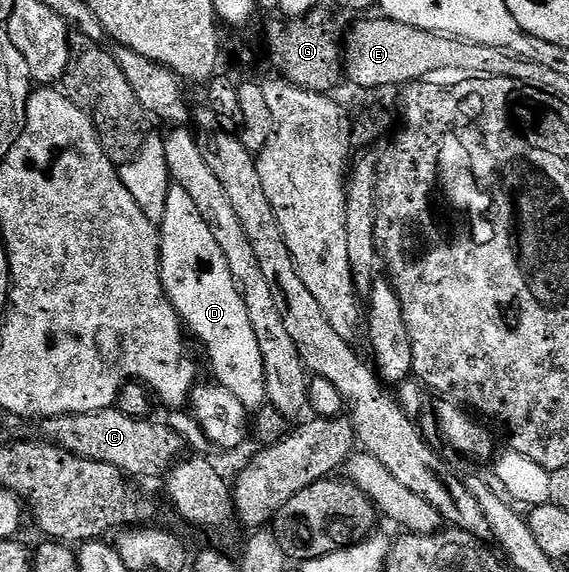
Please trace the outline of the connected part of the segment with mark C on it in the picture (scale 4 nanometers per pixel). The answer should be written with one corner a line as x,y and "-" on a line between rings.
118,407
111,409
100,409
90,413
63,413
58,417
50,417
44,422
44,436
48,440
59,444
67,451
79,455
83,459
91,459
99,463
107,463
111,467
120,469
122,473
130,478
157,477
168,474
171,466
182,456
183,440
176,434
164,420
149,421
148,416
132,417
125,414

